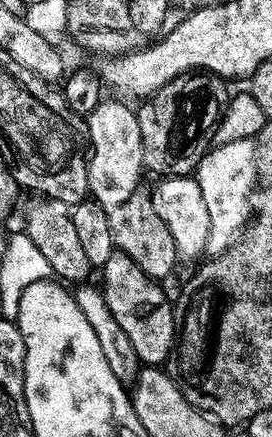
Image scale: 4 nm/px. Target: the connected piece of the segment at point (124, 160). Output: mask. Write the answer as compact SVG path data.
M100 100L97 106L86 117L86 138L90 143L88 160L88 188L91 197L105 208L121 206L126 200L130 200L132 194L141 189L140 172L145 169L142 160L142 132L138 132L138 120L136 110L131 105L120 100Z

